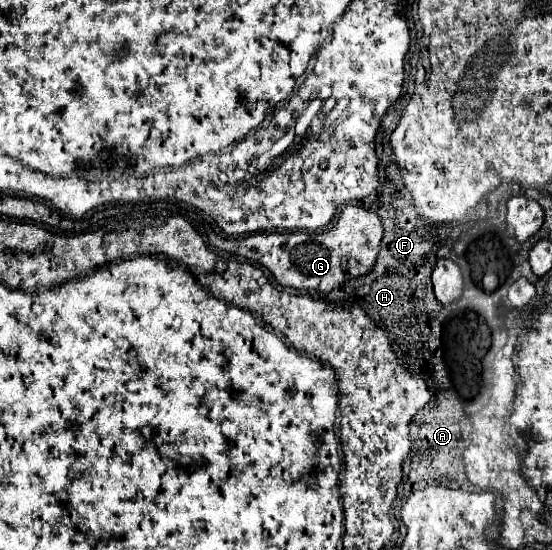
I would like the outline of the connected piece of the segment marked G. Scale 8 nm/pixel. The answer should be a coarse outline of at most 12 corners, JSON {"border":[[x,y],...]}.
{"border":[[348,205],[320,233],[210,235],[280,285],[328,293],[372,269],[383,226]]}

